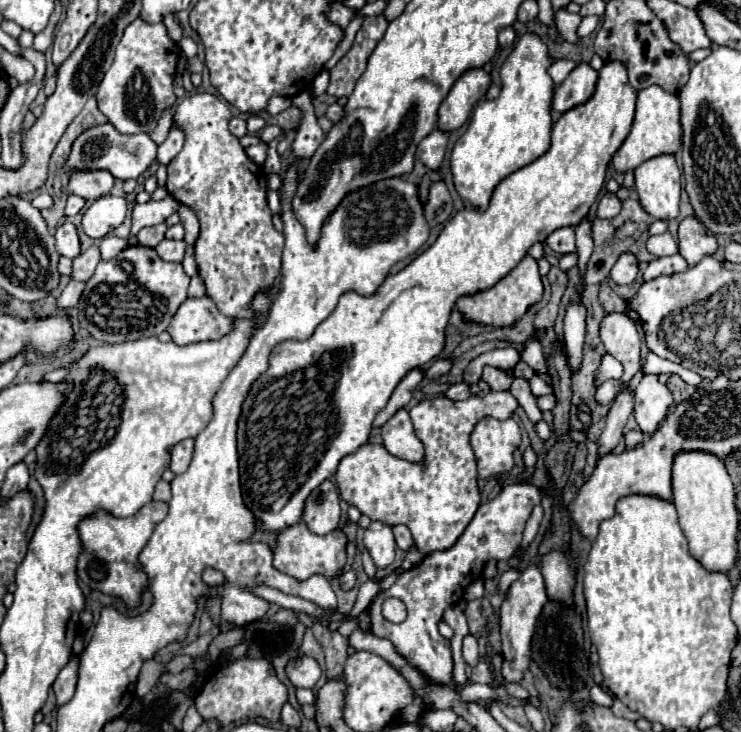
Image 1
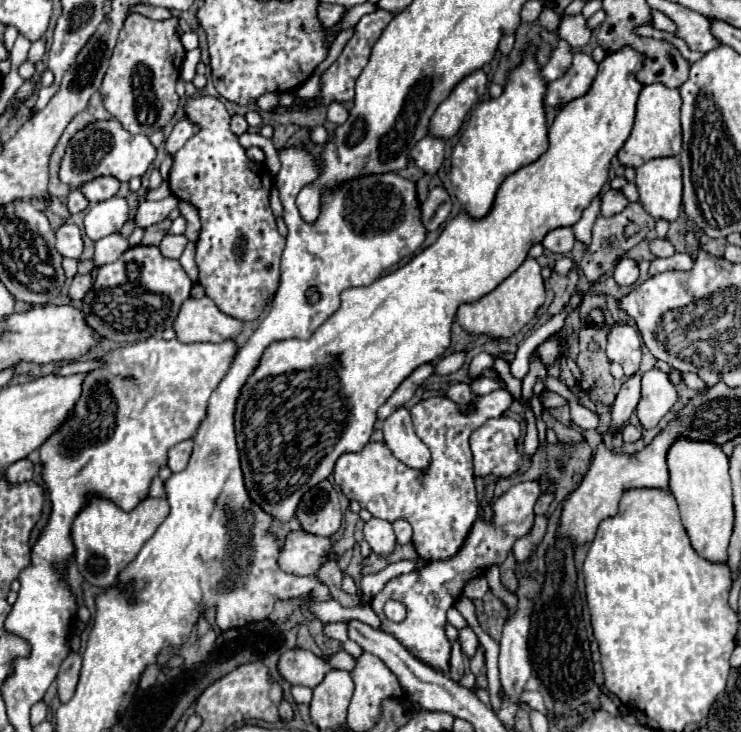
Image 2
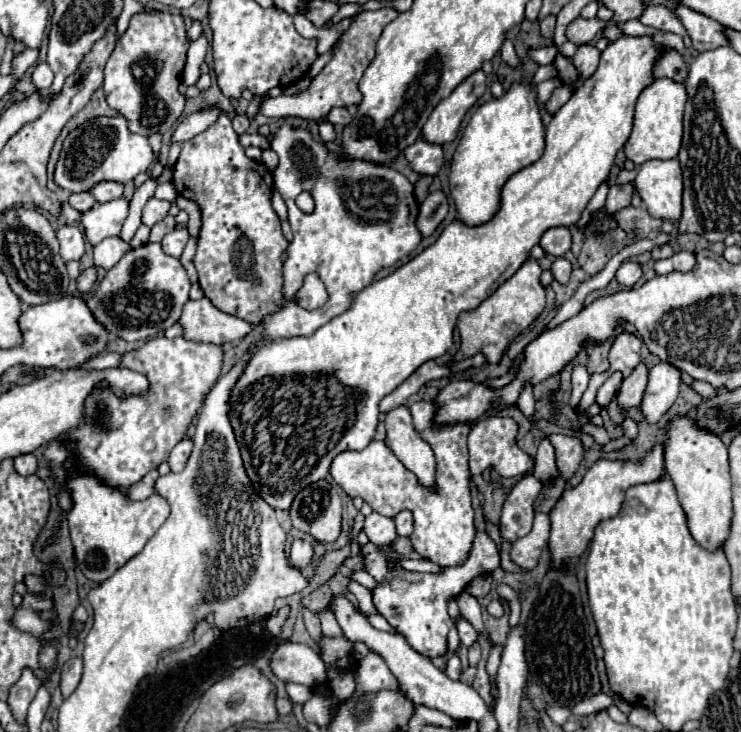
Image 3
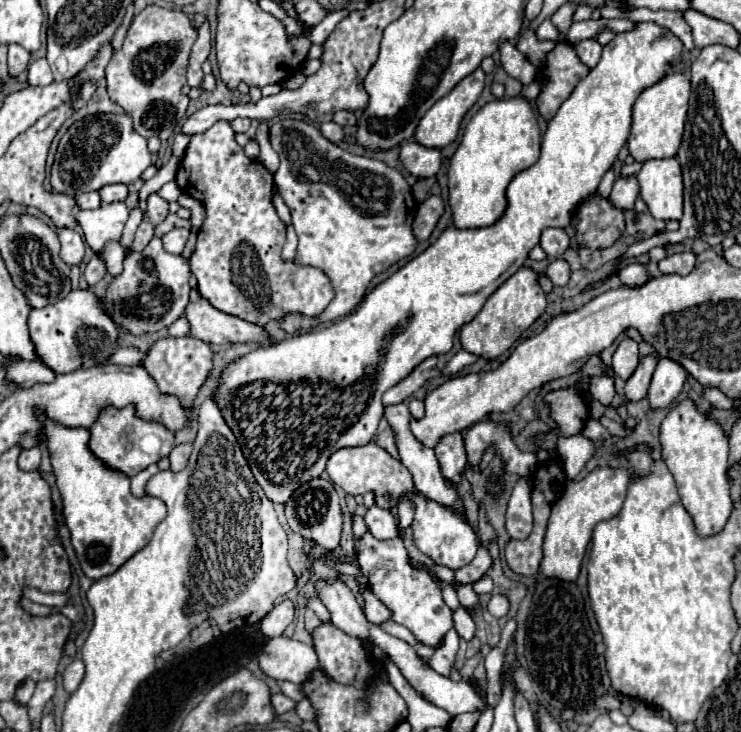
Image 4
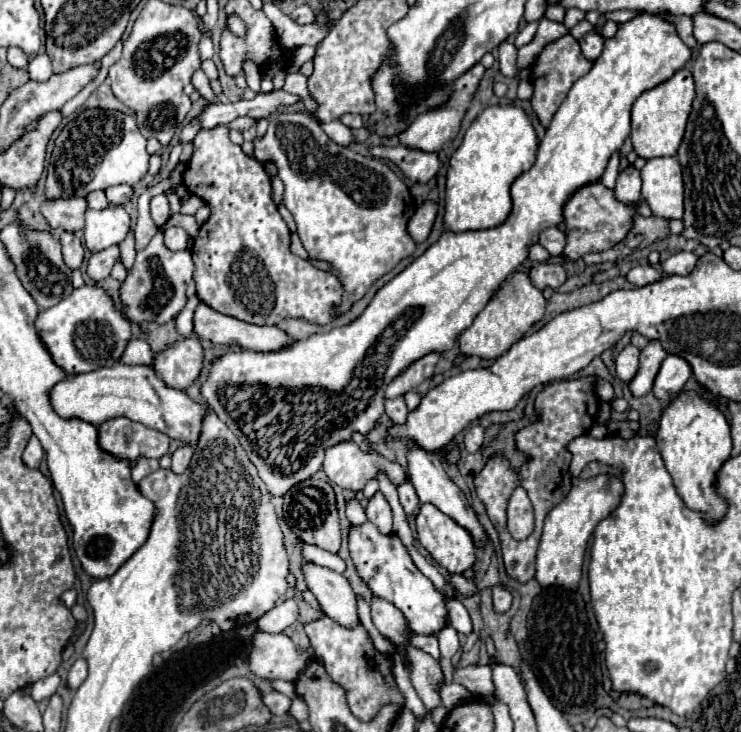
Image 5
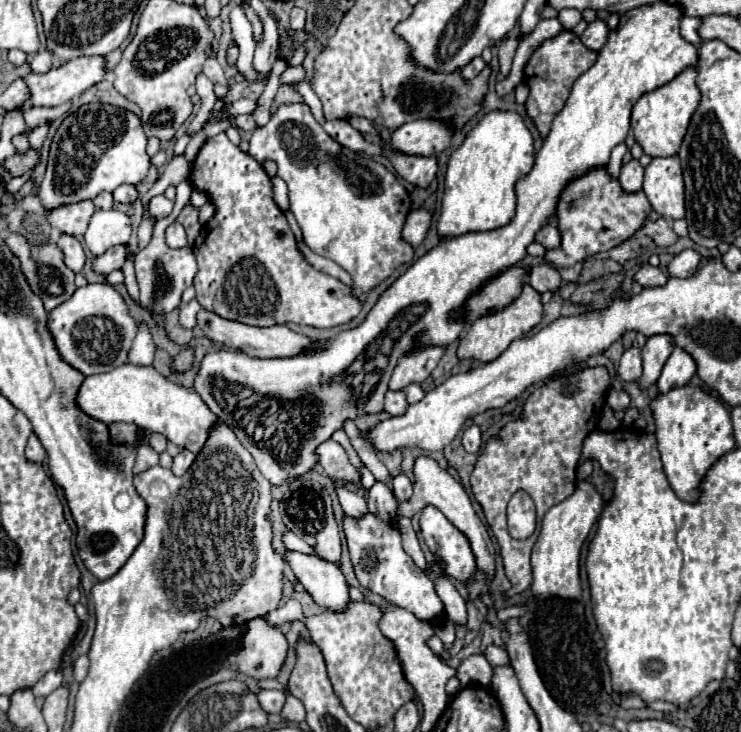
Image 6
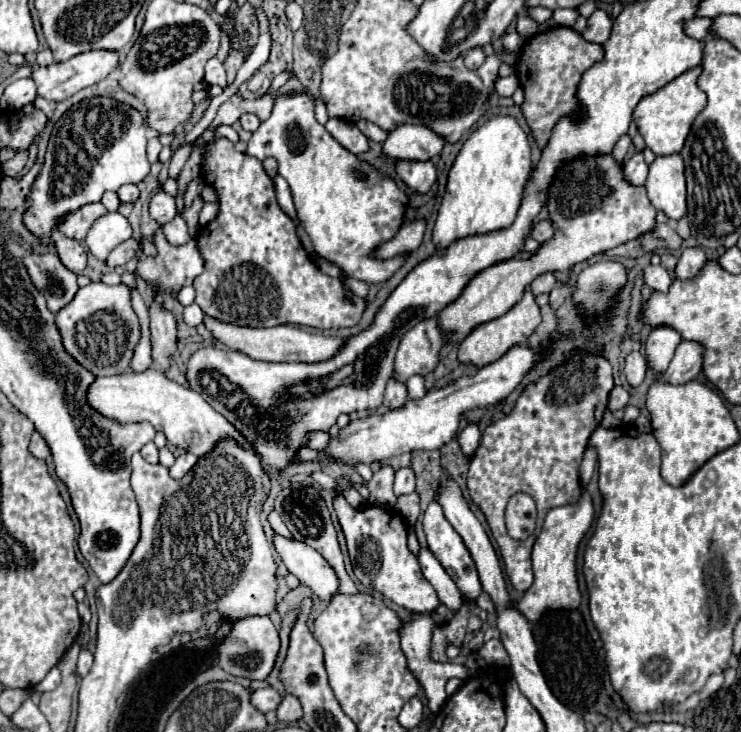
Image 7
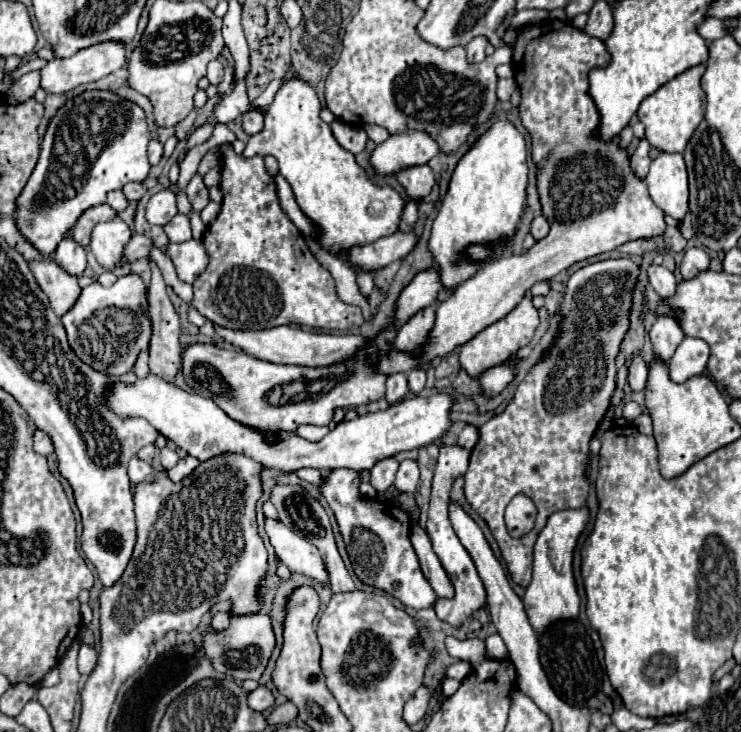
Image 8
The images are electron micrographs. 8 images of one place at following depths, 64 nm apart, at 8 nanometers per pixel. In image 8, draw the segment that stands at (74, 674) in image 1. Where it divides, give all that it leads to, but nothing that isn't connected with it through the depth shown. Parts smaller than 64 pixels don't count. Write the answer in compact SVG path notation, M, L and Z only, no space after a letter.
M82 644L80 652L78 652L78 670L82 674L90 674L94 670L96 662L98 662L98 652L92 646Z

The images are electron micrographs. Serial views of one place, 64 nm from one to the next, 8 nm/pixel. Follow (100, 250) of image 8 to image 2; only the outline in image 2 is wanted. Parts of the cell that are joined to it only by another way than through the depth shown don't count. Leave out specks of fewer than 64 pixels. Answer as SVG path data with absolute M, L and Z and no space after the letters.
M96 202L88 208L84 216L84 230L90 240L98 242L104 236L110 236L114 232L120 232L128 216L112 216L112 206L108 202Z

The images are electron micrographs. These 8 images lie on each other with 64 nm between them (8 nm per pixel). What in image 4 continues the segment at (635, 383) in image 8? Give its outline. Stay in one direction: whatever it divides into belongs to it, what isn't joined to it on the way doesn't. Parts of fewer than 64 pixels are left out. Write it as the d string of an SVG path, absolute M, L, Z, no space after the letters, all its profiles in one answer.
M626 338L620 342L618 350L614 352L614 358L612 358L611 367L614 368L616 376L620 376L622 380L628 380L632 376L632 372L636 370L638 366L638 346L634 340Z

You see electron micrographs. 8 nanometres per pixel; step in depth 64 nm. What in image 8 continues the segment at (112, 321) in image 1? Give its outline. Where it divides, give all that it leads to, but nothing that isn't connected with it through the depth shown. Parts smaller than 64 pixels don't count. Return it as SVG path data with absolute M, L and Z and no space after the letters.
M186 240L182 244L170 244L168 256L176 266L178 278L192 284L208 266L210 256L204 248L202 240Z

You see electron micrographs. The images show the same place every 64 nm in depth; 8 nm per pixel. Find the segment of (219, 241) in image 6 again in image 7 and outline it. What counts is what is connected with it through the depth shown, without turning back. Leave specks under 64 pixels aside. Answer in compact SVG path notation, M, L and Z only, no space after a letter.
M226 138L216 140L202 158L204 178L216 188L220 198L220 212L210 224L206 224L198 234L198 248L204 256L204 272L194 280L196 304L202 312L214 320L236 324L236 326L278 326L278 324L298 324L312 326L318 330L328 328L350 328L362 318L366 302L354 296L354 302L346 304L344 288L338 278L324 274L318 264L302 248L296 234L294 222L282 212L276 202L274 182L266 174L262 162L254 156L234 150L234 144Z

